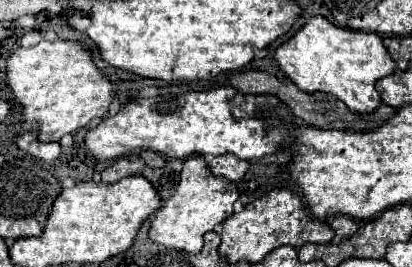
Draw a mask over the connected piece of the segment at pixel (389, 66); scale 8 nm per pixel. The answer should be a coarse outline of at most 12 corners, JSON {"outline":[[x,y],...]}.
{"outline":[[311,16],[273,58],[351,112],[395,70],[381,36]]}

